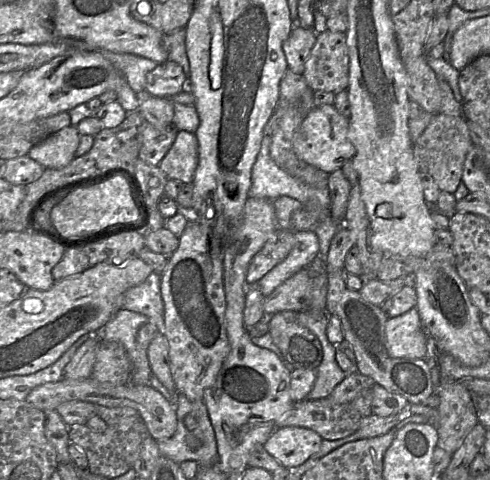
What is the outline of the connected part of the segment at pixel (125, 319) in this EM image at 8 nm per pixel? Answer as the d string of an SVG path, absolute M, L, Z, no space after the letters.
M119 310L102 330L96 333L100 341L119 341L124 346L131 360L137 332L147 322L149 322L149 319L141 313Z

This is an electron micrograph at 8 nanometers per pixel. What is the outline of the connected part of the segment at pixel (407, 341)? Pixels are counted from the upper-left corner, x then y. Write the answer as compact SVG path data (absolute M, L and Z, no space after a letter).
M416 308L388 318L385 338L387 352L392 358L426 359L429 355L429 337Z

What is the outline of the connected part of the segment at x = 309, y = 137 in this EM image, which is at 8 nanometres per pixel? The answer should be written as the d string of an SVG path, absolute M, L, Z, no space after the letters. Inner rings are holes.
M334 104L314 106L294 135L294 151L302 161L330 174L355 155L355 147L348 138L348 128L349 118L340 114Z

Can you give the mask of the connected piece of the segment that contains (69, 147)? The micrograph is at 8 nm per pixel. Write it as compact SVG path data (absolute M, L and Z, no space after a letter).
M69 125L33 146L28 155L45 168L62 168L75 158L80 137L78 129Z

